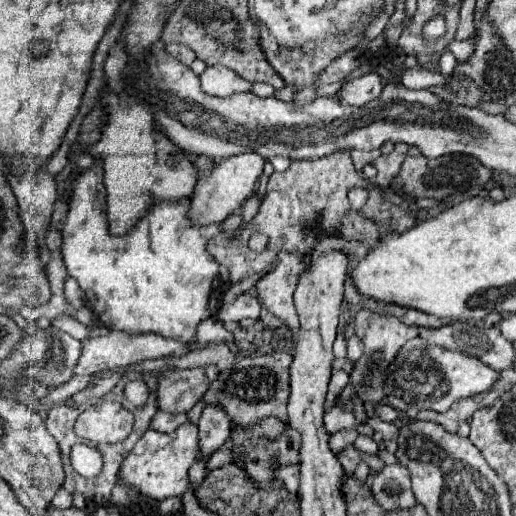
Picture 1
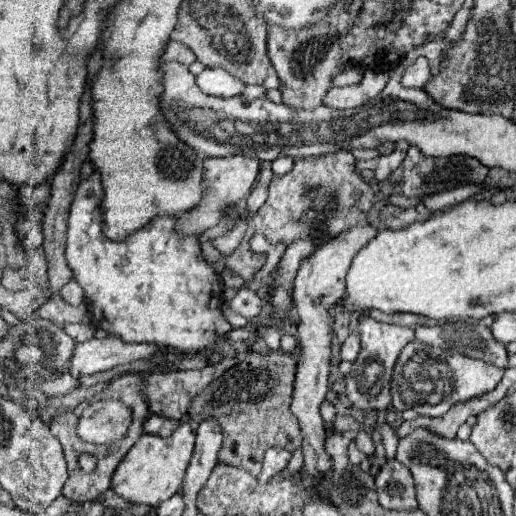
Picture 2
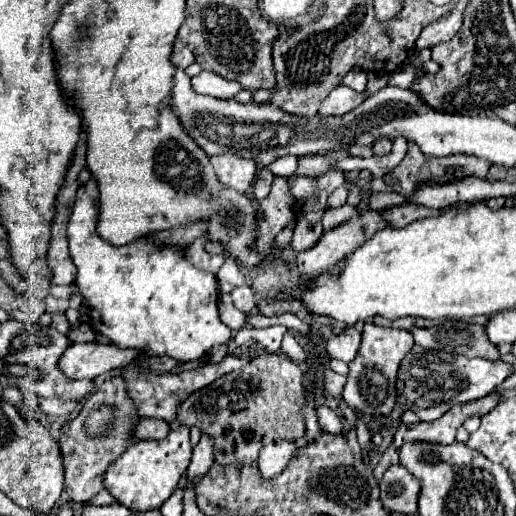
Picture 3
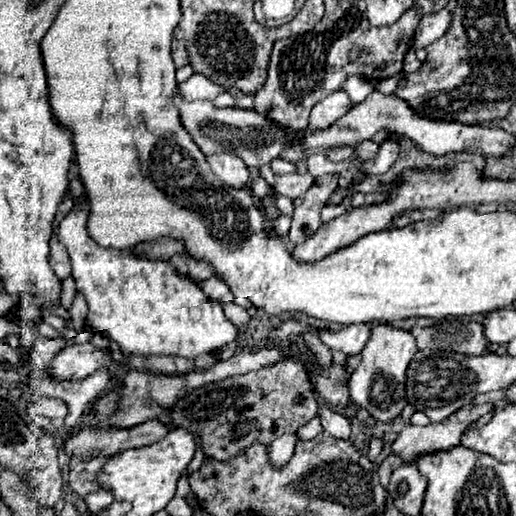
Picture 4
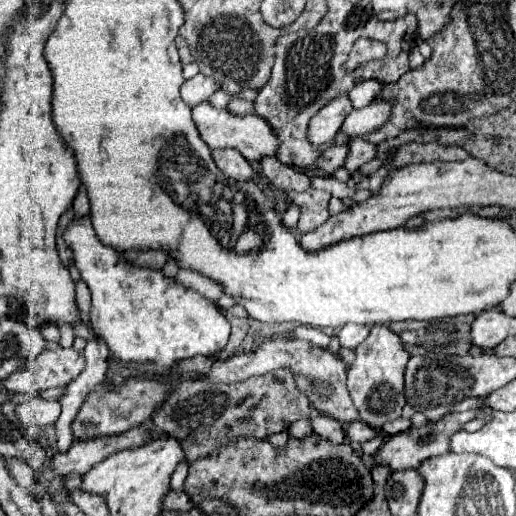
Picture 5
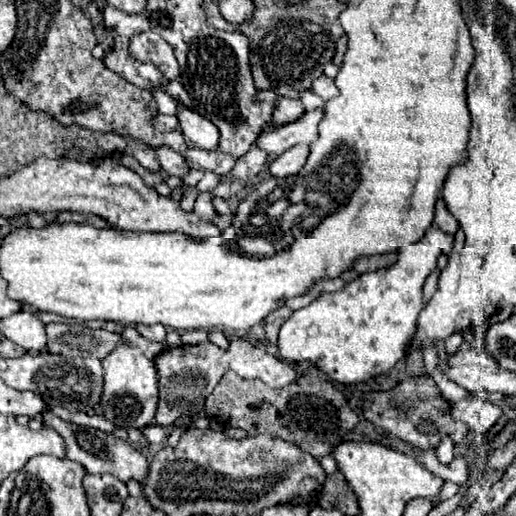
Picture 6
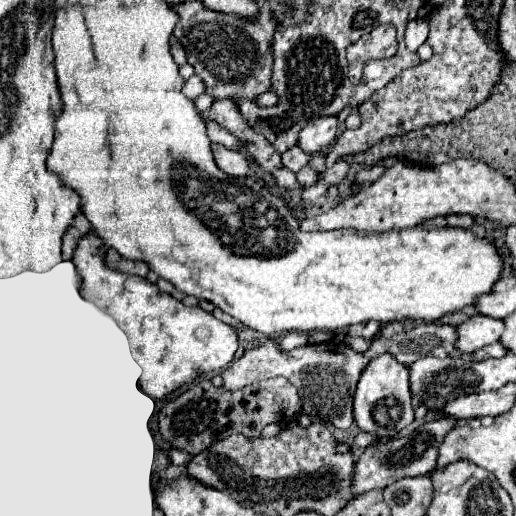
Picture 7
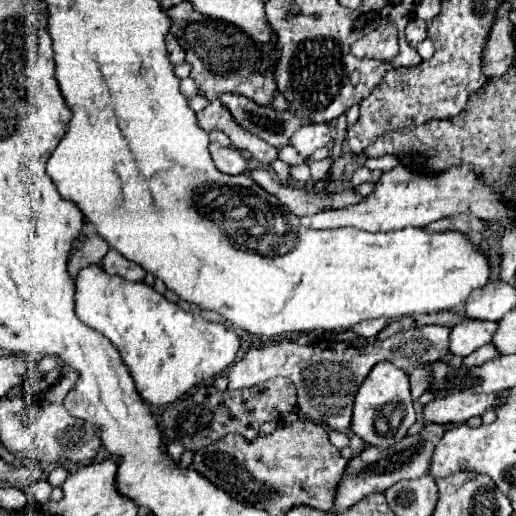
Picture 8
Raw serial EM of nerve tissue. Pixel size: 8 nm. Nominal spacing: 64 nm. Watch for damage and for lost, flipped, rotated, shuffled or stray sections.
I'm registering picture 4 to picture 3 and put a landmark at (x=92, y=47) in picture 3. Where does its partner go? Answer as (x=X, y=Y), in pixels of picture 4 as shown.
(x=87, y=48)

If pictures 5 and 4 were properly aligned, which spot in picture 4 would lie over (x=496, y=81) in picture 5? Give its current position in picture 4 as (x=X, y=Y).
(x=491, y=82)

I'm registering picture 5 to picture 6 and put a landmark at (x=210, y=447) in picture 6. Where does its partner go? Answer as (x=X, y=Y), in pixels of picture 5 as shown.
(x=299, y=447)

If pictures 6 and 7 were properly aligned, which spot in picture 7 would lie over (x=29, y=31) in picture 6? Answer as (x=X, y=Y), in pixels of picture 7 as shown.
(x=492, y=31)

